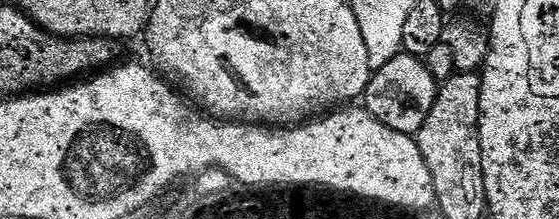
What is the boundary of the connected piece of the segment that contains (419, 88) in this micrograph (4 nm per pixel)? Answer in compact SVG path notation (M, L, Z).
M395 53L384 62L384 67L372 74L367 89L361 96L361 103L367 112L382 125L407 136L414 136L425 123L426 115L433 106L437 82L431 71L415 53Z

